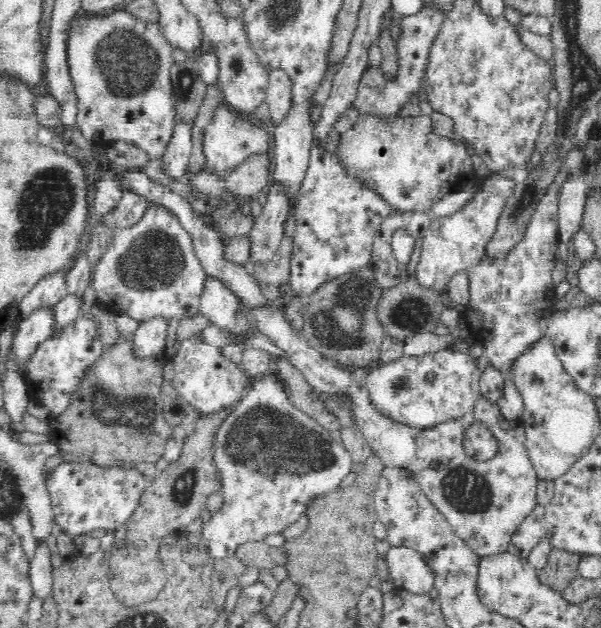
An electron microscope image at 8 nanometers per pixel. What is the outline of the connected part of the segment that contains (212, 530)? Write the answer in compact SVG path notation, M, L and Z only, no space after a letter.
M271 372L263 377L254 378L251 381L251 385L246 390L242 400L236 403L227 412L227 418L224 418L220 422L220 426L213 437L212 442L213 450L213 467L216 469L218 484L221 484L220 492L224 496L223 506L217 513L213 513L210 520L204 523L202 528L201 543L203 543L208 549L209 555L220 560L230 559L234 557L235 551L239 544L244 542L250 542L250 540L260 540L268 534L280 534L282 535L285 529L288 529L293 523L295 523L304 512L304 504L308 503L316 497L324 496L327 492L334 491L336 487L341 484L341 481L352 471L353 461L349 453L346 451L346 447L341 440L337 440L330 437L330 432L324 428L321 424L318 424L316 420L302 413L295 404L292 404L288 393L282 382L278 377Z

